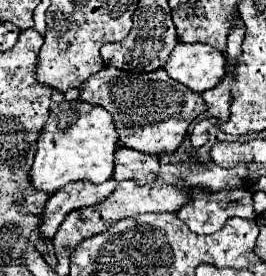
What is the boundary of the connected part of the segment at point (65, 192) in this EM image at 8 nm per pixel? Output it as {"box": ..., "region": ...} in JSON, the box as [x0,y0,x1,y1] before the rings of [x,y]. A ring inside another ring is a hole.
{"box":[42,177,118,237],"region":[[[110,177],[108,181],[100,185],[92,185],[90,181],[74,181],[64,185],[60,193],[54,193],[46,207],[44,207],[44,217],[42,217],[42,235],[44,237],[54,237],[58,225],[64,221],[66,213],[72,209],[80,209],[86,205],[96,205],[104,197],[108,197],[116,189],[118,181]]]}

